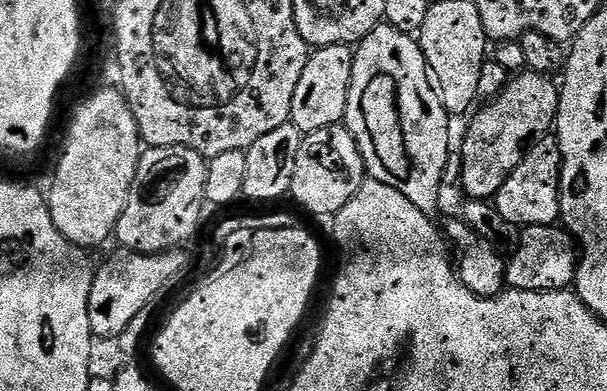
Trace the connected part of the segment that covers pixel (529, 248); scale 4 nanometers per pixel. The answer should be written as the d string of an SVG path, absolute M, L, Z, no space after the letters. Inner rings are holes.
M527 226L522 229L523 237L515 248L515 253L509 256L507 265L507 283L511 288L530 290L530 292L562 292L570 289L576 283L579 268L579 256L575 253L576 237L560 226Z

